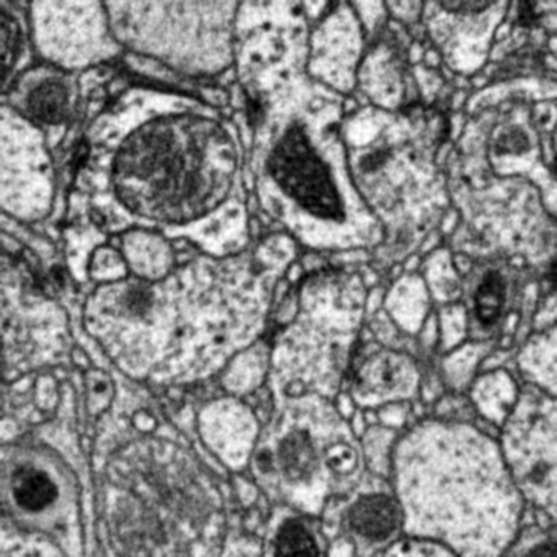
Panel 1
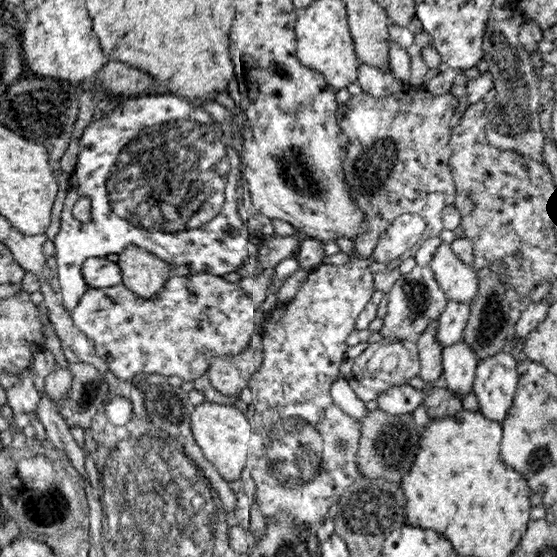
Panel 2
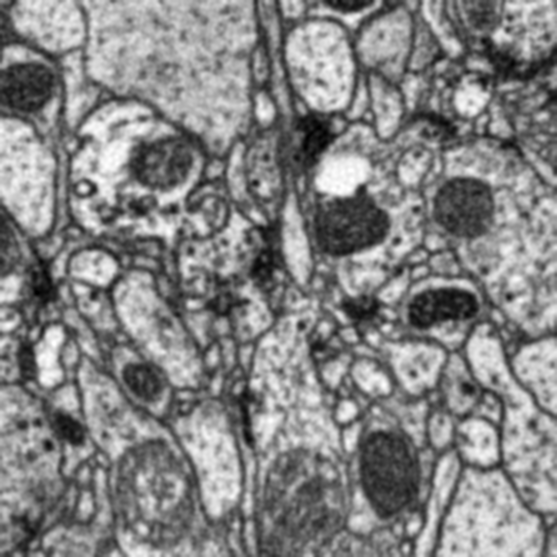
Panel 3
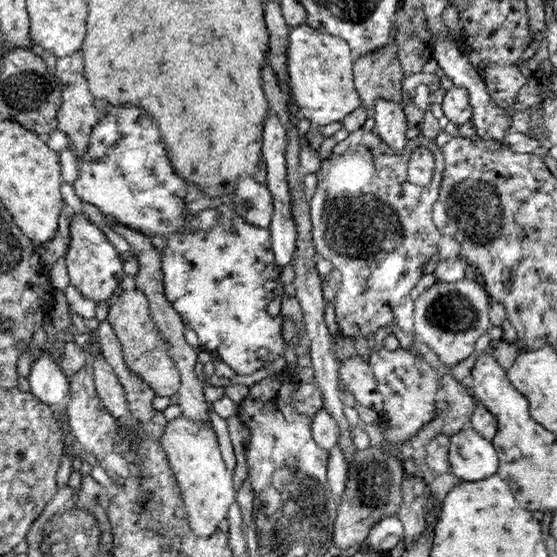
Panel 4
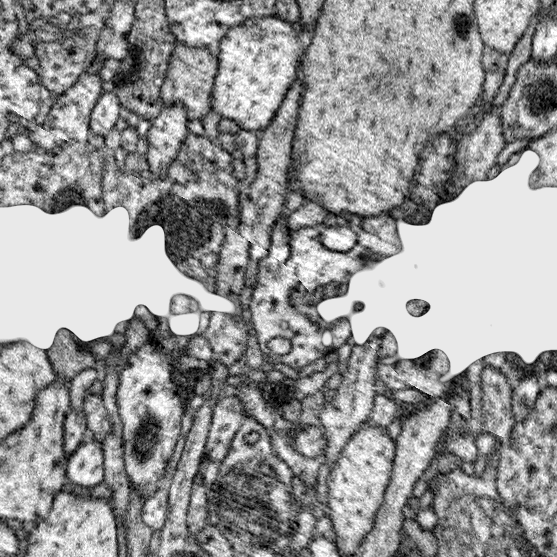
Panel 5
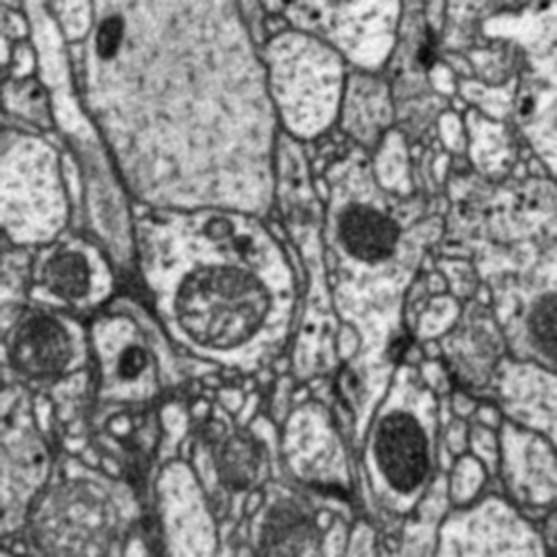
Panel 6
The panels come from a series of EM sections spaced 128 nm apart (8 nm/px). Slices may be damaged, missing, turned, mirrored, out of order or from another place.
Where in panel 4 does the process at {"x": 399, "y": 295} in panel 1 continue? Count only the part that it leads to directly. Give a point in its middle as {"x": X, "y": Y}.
{"x": 449, "y": 320}

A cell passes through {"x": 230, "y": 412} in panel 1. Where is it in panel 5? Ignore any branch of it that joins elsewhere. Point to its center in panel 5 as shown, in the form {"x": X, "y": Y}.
{"x": 356, "y": 485}

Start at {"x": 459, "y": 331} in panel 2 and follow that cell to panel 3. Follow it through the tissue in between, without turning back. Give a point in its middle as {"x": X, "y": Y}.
{"x": 415, "y": 366}

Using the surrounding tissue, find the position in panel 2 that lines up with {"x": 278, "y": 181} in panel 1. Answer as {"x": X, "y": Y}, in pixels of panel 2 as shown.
{"x": 279, "y": 175}

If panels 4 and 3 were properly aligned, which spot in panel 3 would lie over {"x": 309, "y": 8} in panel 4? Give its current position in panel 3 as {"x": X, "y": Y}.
{"x": 304, "y": 4}

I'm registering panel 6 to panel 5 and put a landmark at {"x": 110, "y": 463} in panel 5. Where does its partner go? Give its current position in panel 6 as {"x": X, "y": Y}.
{"x": 441, "y": 468}

